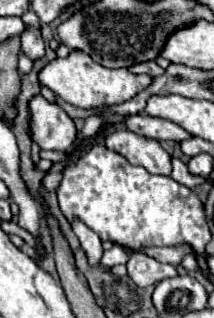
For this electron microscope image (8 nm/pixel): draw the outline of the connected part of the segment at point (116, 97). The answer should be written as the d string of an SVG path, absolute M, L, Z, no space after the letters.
M70 51L68 57L56 57L54 61L46 63L40 69L38 79L42 85L50 87L60 99L80 109L104 109L108 105L122 103L152 83L150 75L132 75L128 69L102 67L92 61L90 55L84 55L84 51Z

